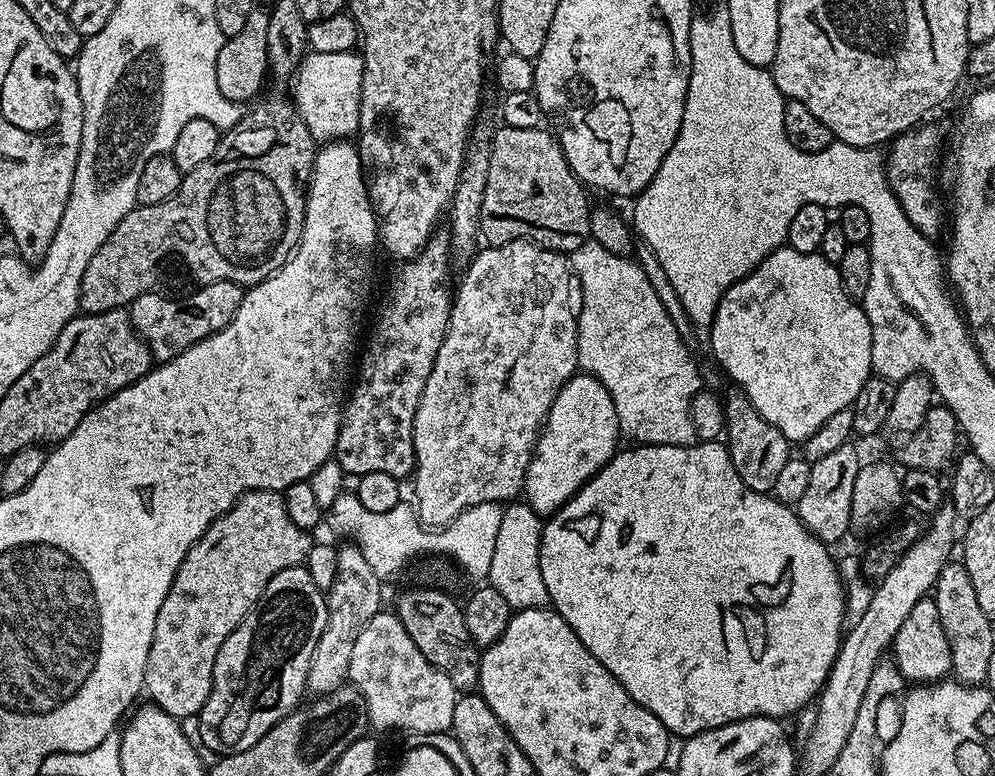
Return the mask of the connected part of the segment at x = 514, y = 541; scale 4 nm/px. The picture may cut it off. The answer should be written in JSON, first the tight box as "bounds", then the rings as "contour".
{"bounds":[487,502,549,610],"contour":[[[512,502],[504,508],[502,526],[494,545],[494,558],[490,561],[487,583],[514,610],[549,607],[546,582],[542,582],[540,565],[540,529],[542,518],[526,502]]]}

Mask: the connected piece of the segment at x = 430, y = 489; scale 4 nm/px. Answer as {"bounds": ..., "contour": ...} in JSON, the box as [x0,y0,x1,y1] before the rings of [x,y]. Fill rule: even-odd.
{"bounds":[410,240,578,530],"contour":[[[515,240],[495,246],[484,246],[472,257],[464,277],[460,280],[452,302],[452,313],[448,319],[446,338],[442,338],[442,346],[438,346],[438,356],[434,358],[434,366],[430,370],[430,378],[426,378],[426,390],[422,390],[422,398],[418,402],[418,410],[414,414],[414,458],[416,467],[410,477],[412,488],[416,491],[414,507],[420,523],[439,530],[449,524],[458,514],[462,514],[470,506],[478,506],[482,502],[512,502],[521,495],[526,478],[526,470],[530,466],[532,451],[536,449],[536,438],[548,417],[550,406],[562,390],[564,383],[577,375],[578,365],[578,330],[576,329],[577,309],[574,307],[574,273],[567,255],[551,252],[531,240]]]}

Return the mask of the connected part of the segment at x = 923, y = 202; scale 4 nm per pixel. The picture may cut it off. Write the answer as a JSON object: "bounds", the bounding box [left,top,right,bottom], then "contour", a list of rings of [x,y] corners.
{"bounds":[886,122,946,238],"contour":[[[929,122],[904,132],[891,141],[886,152],[886,171],[892,189],[900,199],[906,218],[923,236],[936,238],[946,228],[946,208],[936,197],[936,163],[940,160],[940,132]]]}

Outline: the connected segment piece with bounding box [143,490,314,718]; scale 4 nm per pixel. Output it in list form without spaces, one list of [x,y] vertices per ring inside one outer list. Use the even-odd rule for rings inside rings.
[[[258,490],[257,492],[248,492],[236,501],[235,506],[226,514],[222,514],[214,523],[206,530],[206,534],[202,534],[202,538],[192,549],[186,554],[186,558],[182,558],[182,562],[178,566],[178,570],[174,574],[174,582],[170,586],[170,590],[166,594],[166,598],[162,602],[162,606],[158,610],[158,618],[154,622],[154,638],[150,642],[150,658],[146,658],[146,674],[144,675],[143,691],[148,692],[147,699],[159,706],[162,710],[166,710],[166,714],[177,718],[185,718],[184,716],[195,717],[202,710],[202,706],[206,702],[206,698],[210,698],[210,690],[212,689],[212,675],[214,674],[214,662],[218,658],[218,650],[222,650],[222,642],[226,642],[226,638],[230,638],[230,634],[235,628],[241,624],[246,618],[246,614],[260,600],[261,594],[266,590],[266,586],[270,582],[270,578],[274,578],[274,574],[278,574],[287,568],[301,567],[308,559],[308,552],[314,543],[313,537],[310,538],[309,533],[303,528],[294,526],[294,522],[290,522],[290,514],[286,514],[286,506],[281,493],[271,492],[270,490]]]

